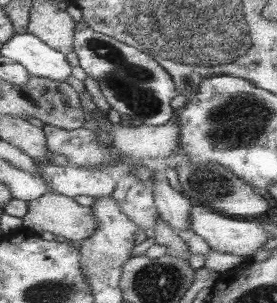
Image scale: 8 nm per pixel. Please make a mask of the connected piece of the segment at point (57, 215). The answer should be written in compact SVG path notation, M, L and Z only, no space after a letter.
M49 191L47 194L39 197L37 200L29 201L29 214L23 218L25 226L37 233L47 232L56 236L61 236L68 242L88 239L98 227L93 207L79 204L74 198L63 196L62 194Z

